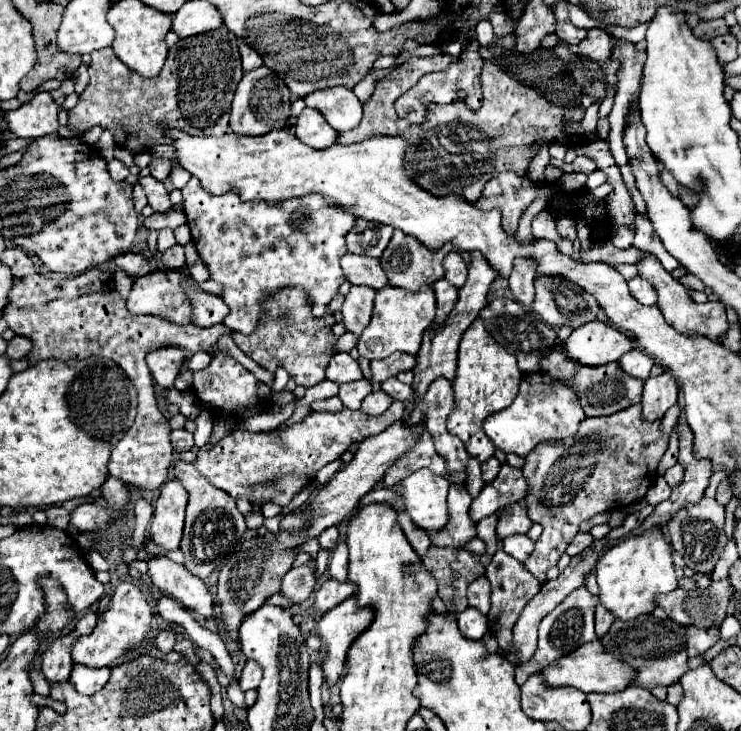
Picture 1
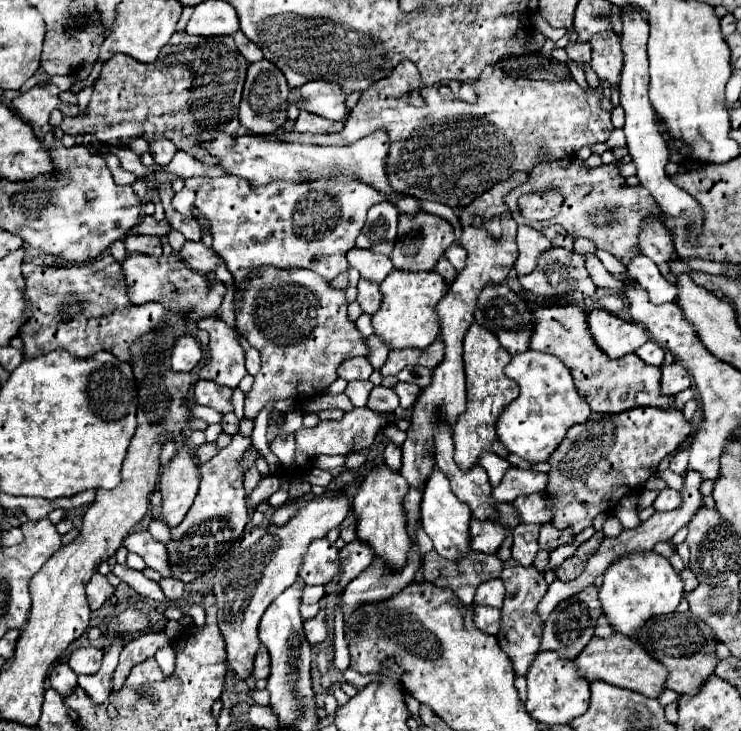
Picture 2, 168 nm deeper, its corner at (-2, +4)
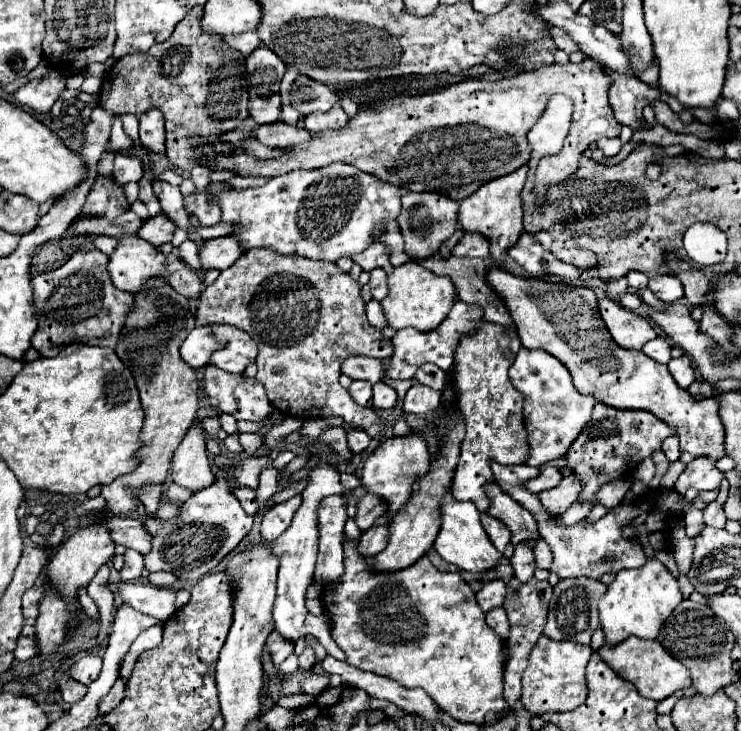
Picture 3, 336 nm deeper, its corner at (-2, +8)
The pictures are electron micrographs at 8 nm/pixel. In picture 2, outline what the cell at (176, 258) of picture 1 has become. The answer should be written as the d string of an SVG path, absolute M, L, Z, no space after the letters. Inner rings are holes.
M187 241L181 249L183 261L197 273L211 273L219 265L219 255L213 249L207 249L203 243Z

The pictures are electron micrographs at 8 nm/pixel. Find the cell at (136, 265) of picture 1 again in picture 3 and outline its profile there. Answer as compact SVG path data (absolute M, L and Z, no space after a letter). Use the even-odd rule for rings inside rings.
M159 211L159 215L149 217L149 219L143 223L143 227L137 231L137 235L139 235L141 239L149 241L151 245L159 247L159 245L171 241L173 231L175 231L175 223L173 223L163 211Z

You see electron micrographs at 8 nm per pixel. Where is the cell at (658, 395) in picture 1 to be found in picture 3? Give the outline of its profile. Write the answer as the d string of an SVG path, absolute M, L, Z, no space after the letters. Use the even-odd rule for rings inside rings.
M681 355L679 359L671 359L667 363L667 367L669 367L669 373L679 387L687 389L695 381L695 367L693 367L691 357L687 357L687 355Z

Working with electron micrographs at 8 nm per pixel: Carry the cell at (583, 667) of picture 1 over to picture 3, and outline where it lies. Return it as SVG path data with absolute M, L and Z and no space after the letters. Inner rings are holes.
M629 637L625 641L621 641L619 645L609 645L605 643L603 649L597 649L599 657L603 657L603 661L615 669L615 673L619 673L619 677L631 681L635 685L635 689L653 701L661 701L665 697L669 697L671 693L689 687L691 685L691 677L687 673L687 667L681 665L677 659L673 659L659 641L649 641L649 639L637 639L637 637Z

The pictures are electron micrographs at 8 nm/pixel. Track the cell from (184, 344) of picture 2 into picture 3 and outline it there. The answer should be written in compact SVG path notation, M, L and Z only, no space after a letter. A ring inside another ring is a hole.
M195 327L187 339L181 345L181 359L191 365L193 369L205 367L209 363L209 357L215 349L221 349L221 345L213 339L211 329L207 327Z

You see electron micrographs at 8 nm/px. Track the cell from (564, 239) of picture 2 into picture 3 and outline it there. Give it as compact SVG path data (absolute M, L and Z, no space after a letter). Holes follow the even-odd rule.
M561 233L553 239L551 253L557 259L561 259L565 263L571 263L575 267L581 267L581 269L589 269L589 267L597 265L597 255L593 251L585 251L585 249L577 247L573 237L569 237L567 233Z

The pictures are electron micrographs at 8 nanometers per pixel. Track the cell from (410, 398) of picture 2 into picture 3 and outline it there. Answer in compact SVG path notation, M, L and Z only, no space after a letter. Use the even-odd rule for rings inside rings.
M415 383L403 399L403 411L405 413L429 413L441 403L441 391L435 391L427 385Z

